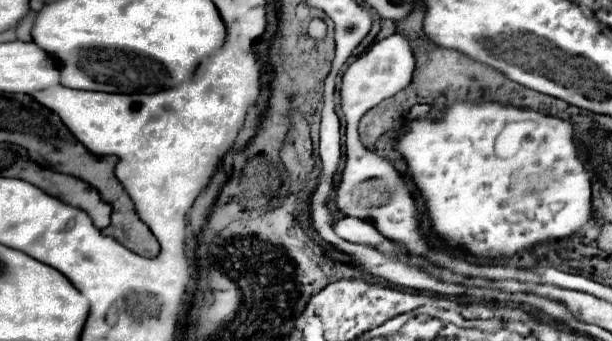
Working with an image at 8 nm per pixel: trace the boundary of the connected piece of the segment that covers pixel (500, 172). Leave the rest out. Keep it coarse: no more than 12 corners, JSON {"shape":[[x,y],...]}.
{"shape":[[455,103],[395,141],[435,233],[477,257],[569,237],[567,121]]}

